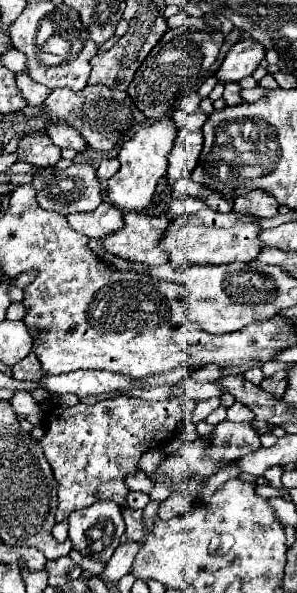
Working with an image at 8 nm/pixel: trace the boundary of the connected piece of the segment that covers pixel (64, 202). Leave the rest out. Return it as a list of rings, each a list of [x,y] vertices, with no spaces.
[[[73,163],[63,171],[53,171],[51,167],[35,169],[31,185],[37,193],[37,203],[47,211],[57,211],[63,215],[83,213],[95,211],[95,207],[101,203],[101,185],[95,175],[95,169],[89,163]]]

